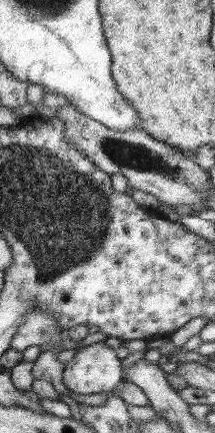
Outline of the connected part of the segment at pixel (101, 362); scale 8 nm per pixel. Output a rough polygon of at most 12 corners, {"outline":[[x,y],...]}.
{"outline":[[103,341],[64,363],[62,385],[109,395],[123,381],[121,362]]}

